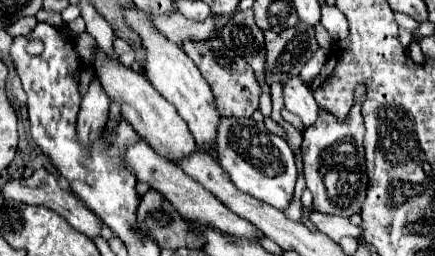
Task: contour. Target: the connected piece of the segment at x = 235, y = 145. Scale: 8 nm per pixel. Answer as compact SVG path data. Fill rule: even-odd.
M221 118L217 128L217 138L213 146L199 148L197 152L211 154L213 160L221 166L225 176L245 194L255 196L257 200L283 210L293 196L297 168L293 162L293 152L287 142L275 134L271 134L263 122L255 122L253 118Z

